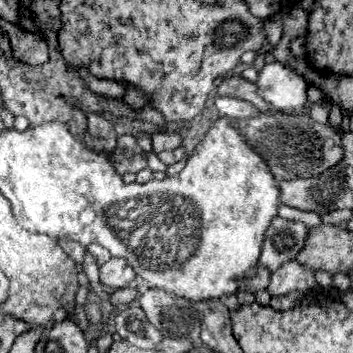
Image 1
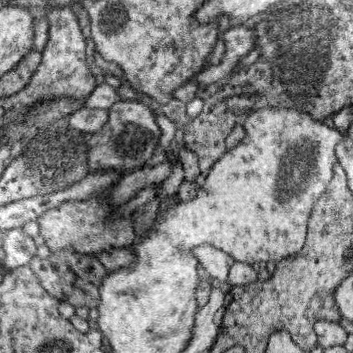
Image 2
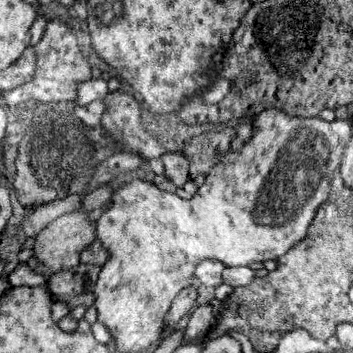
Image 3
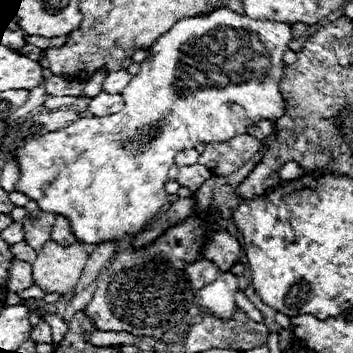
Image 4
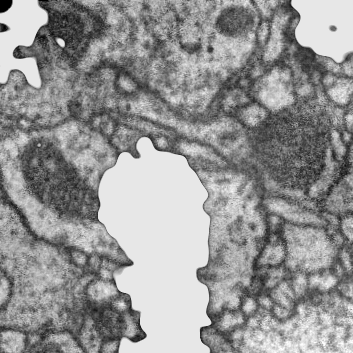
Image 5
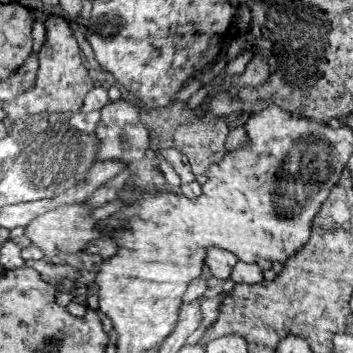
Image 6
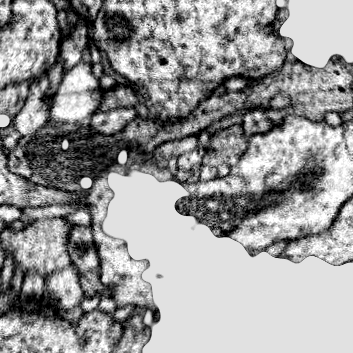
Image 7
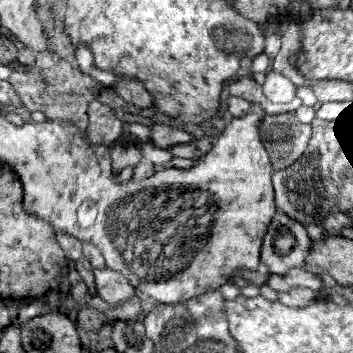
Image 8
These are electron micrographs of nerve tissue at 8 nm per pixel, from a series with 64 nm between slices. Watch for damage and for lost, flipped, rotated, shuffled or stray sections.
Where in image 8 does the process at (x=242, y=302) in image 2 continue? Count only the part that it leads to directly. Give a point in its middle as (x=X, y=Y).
(x=31, y=265)

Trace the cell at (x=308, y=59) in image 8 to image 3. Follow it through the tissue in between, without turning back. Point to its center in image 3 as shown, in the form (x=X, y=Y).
(x=1, y=23)

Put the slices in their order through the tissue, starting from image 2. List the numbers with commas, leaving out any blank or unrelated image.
2, 6, 3, 4, 5, 7, 1, 8

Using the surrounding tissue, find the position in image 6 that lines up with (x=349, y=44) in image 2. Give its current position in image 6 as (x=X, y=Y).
(x=346, y=47)

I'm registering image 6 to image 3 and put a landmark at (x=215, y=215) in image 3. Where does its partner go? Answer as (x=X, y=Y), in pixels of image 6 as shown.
(x=230, y=208)

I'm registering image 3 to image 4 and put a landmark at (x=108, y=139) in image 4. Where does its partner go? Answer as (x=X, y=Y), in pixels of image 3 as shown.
(x=179, y=256)

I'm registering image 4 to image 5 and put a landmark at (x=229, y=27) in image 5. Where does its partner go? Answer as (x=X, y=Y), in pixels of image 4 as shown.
(x=295, y=283)

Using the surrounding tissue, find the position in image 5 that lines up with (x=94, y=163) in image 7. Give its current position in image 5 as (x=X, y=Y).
(x=264, y=156)

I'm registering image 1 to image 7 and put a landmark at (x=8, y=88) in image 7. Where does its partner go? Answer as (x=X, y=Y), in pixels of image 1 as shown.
(x=352, y=77)

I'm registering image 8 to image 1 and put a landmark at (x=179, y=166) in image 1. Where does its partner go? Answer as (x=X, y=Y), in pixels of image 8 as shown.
(x=198, y=164)

